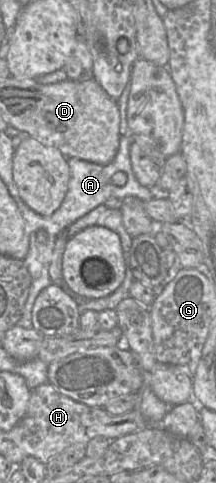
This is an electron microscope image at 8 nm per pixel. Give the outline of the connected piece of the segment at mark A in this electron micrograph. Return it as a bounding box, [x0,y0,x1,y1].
[16,136,153,328]

